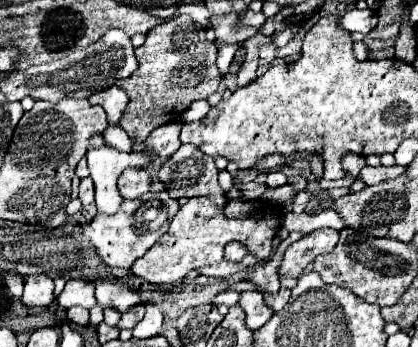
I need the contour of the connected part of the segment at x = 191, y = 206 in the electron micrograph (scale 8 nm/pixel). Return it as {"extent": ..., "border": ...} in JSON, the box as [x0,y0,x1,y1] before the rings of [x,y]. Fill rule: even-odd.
{"extent":[130,198,284,284],"border":[[[190,198],[176,212],[168,232],[144,256],[140,256],[130,270],[152,284],[168,284],[168,282],[174,284],[180,282],[194,268],[222,262],[224,246],[230,240],[242,242],[260,260],[268,260],[268,256],[272,254],[272,240],[282,226],[282,216],[284,216],[284,206],[258,200],[256,210],[252,214],[244,218],[228,218],[222,212],[222,208],[212,204],[208,198]]]}

